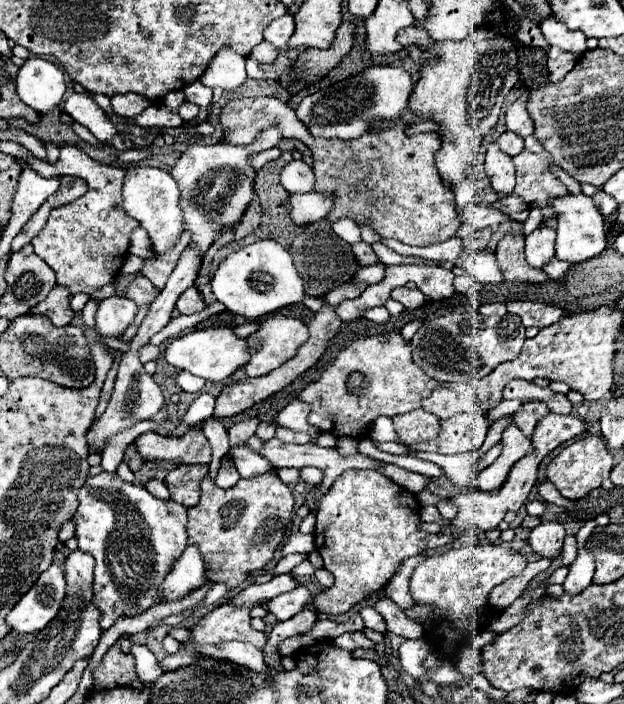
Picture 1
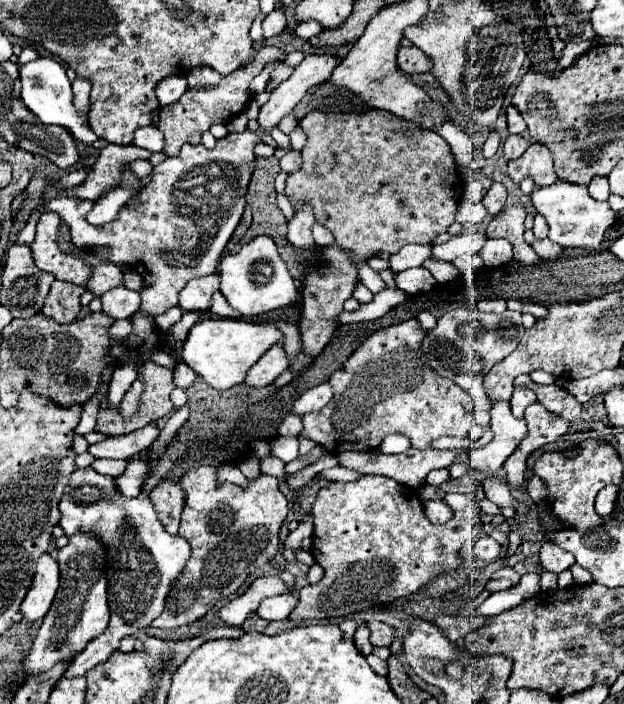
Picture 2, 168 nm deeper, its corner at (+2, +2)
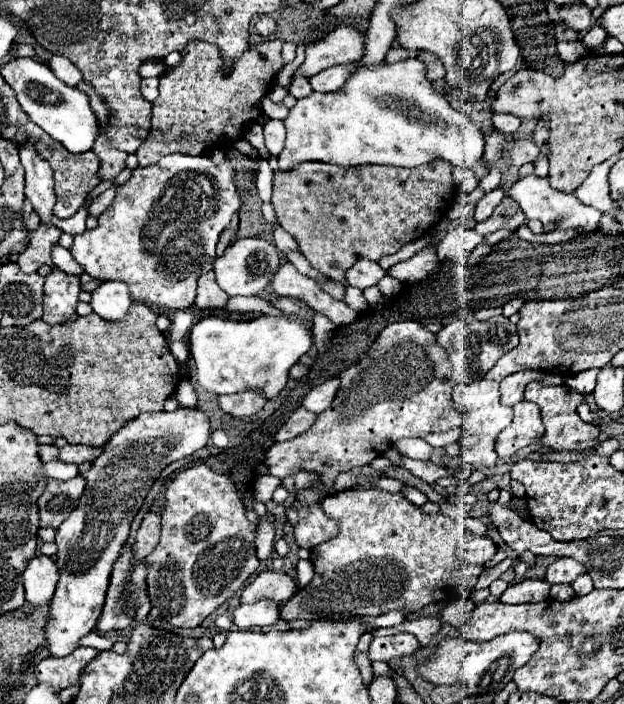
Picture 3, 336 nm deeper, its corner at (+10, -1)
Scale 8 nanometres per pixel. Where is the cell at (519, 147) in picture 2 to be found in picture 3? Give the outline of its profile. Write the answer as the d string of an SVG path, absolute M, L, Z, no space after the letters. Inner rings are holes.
M516 137L512 141L512 149L508 151L508 159L510 159L510 165L514 167L522 167L524 163L530 163L538 157L540 149L530 141L530 139L524 139L524 137Z

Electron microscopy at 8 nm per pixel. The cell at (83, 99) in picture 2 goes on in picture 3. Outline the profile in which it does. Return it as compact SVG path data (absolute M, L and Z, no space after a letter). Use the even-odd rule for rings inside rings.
M52 55L50 59L48 59L48 65L50 65L50 69L54 71L54 75L58 77L58 79L62 79L66 85L70 85L70 87L76 87L80 81L82 81L82 73L78 71L78 67L76 65L72 65L66 57L62 57L62 55Z

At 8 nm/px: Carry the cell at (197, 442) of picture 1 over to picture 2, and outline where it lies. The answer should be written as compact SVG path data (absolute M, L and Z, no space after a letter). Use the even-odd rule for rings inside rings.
M148 424L142 430L124 434L124 436L114 436L114 438L106 438L98 444L88 446L88 452L94 458L120 458L120 460L128 460L132 456L142 456L148 446L158 438L160 430L156 424Z

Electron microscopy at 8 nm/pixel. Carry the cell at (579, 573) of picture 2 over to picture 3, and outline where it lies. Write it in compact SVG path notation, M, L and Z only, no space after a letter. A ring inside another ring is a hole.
M582 575L578 581L574 581L574 585L572 585L572 589L576 591L576 595L586 595L586 593L590 593L594 587L592 587L592 579L590 579L590 575Z

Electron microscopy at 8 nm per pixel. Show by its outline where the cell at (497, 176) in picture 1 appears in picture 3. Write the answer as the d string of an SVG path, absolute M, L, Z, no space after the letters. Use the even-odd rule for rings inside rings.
M496 187L494 191L490 191L490 193L484 193L484 197L476 203L476 215L474 215L474 219L476 221L486 221L490 215L492 215L492 211L494 211L494 207L502 201L502 197L504 197L504 191L500 189L500 187Z

